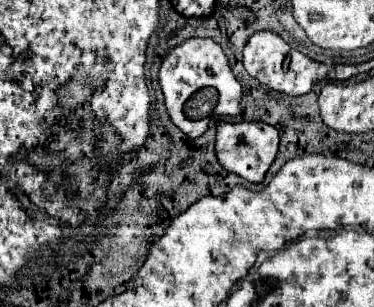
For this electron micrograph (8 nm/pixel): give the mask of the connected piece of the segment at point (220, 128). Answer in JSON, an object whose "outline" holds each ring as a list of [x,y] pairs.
{"outline":[[[217,122],[215,152],[221,166],[229,172],[243,176],[249,182],[263,182],[269,166],[279,150],[279,130],[265,122]]]}

